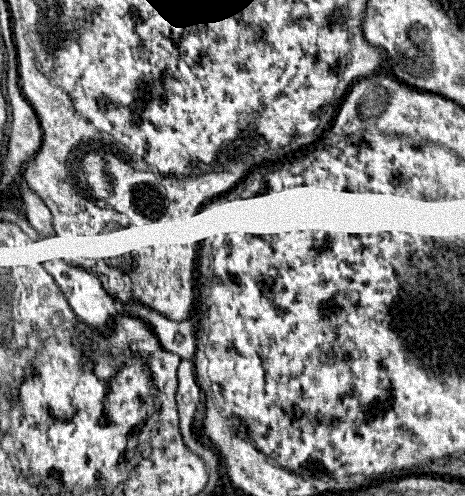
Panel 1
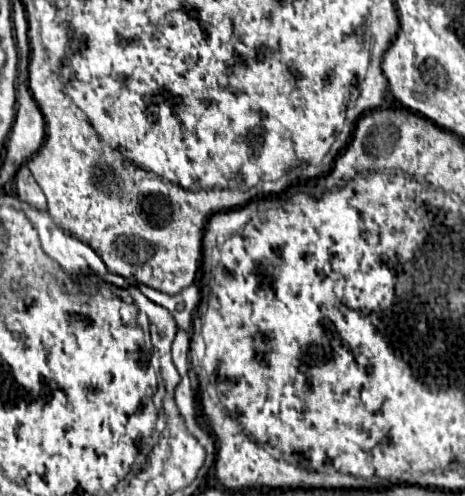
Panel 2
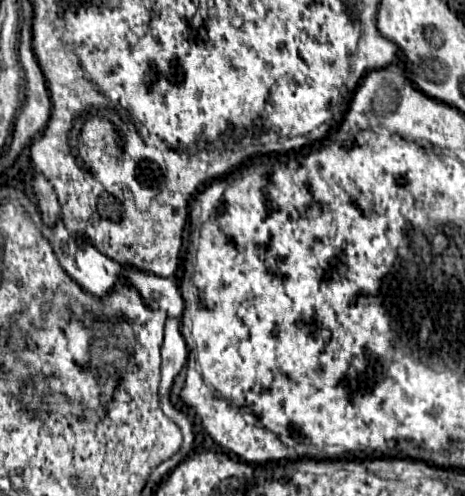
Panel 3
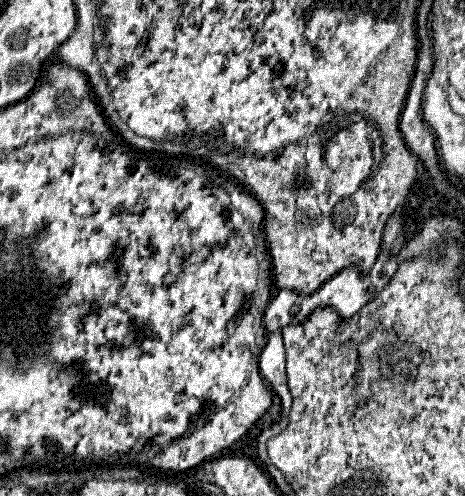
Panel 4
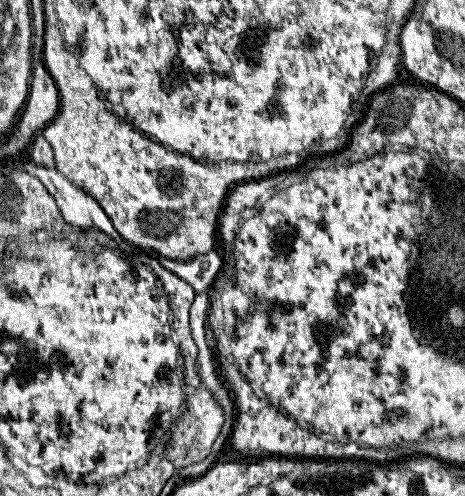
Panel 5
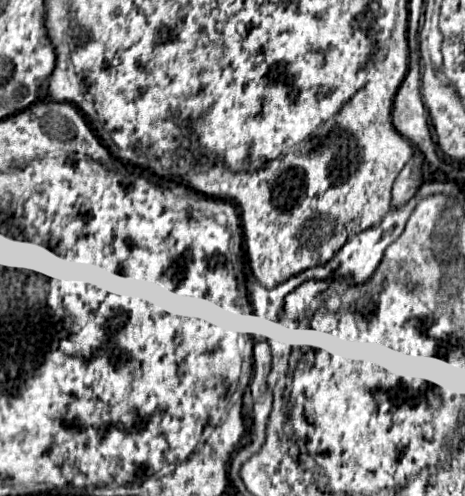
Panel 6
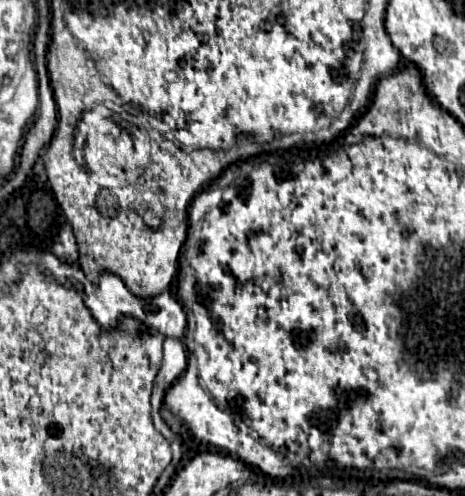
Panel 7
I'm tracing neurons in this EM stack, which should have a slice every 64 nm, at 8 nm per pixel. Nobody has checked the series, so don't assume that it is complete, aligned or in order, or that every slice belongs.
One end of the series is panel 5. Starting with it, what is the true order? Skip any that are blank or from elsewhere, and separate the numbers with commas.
5, 2, 6, 1, 3, 4, 7

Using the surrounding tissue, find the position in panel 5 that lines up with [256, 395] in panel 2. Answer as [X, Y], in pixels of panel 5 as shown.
[273, 367]

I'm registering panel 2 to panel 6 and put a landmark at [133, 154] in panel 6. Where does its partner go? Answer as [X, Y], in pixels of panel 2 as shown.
[308, 166]

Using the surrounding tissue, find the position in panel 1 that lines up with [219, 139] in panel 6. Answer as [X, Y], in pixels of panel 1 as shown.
[214, 143]

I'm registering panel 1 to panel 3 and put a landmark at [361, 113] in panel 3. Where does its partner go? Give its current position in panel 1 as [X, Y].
[352, 115]

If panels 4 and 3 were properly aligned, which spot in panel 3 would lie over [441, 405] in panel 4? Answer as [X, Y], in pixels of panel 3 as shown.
[5, 393]

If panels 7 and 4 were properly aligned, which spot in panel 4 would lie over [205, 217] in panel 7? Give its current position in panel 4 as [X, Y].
[247, 219]

